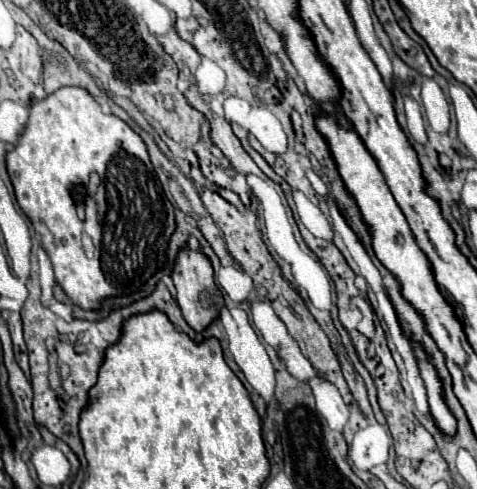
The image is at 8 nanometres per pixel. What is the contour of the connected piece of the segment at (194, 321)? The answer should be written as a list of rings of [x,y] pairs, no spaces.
[[[189,246],[181,248],[177,252],[177,260],[175,260],[171,278],[177,288],[177,304],[183,312],[183,318],[197,332],[205,330],[211,324],[211,320],[219,316],[219,308],[223,306],[223,294],[217,290],[217,286],[213,282],[213,266],[211,266],[209,258],[203,254],[201,248],[199,250],[191,250]]]

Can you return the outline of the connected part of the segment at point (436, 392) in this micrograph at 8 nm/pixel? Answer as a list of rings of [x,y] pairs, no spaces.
[[[411,342],[411,350],[417,358],[417,364],[419,364],[419,370],[421,370],[421,378],[425,382],[425,388],[427,388],[427,398],[429,398],[429,410],[437,422],[437,426],[453,436],[455,430],[457,430],[457,420],[453,418],[453,414],[449,412],[445,400],[443,400],[443,390],[441,390],[441,382],[435,374],[435,368],[433,364],[429,364],[427,360],[427,354],[423,352],[423,348],[417,344],[417,342]]]

